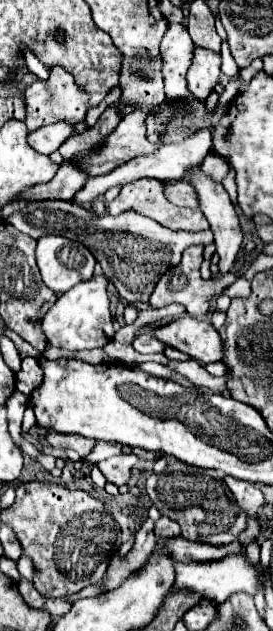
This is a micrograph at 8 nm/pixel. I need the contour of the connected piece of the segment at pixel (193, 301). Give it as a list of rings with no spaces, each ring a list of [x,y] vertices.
[[[191,246],[191,248],[187,248],[183,252],[181,264],[175,266],[175,268],[171,268],[169,272],[165,272],[161,276],[161,280],[157,282],[157,286],[155,286],[155,290],[153,290],[151,298],[149,298],[149,304],[153,308],[161,308],[161,306],[167,306],[167,304],[177,302],[177,304],[183,304],[191,316],[203,316],[209,310],[209,298],[213,294],[219,294],[231,282],[235,282],[238,274],[233,272],[233,274],[229,274],[225,278],[219,278],[219,280],[203,280],[201,274],[199,274],[201,262],[203,262],[203,246]]]

